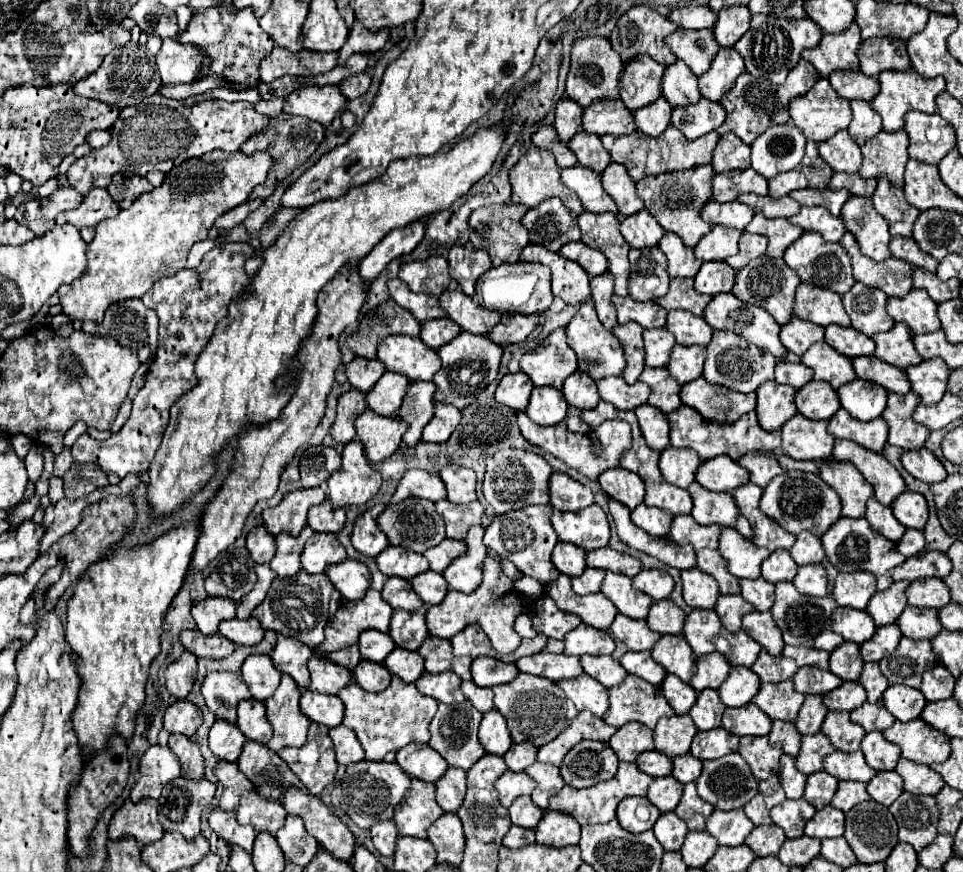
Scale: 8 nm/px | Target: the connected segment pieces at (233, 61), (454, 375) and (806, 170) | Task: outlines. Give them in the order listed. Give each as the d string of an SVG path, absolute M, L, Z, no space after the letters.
M224 7L200 11L198 15L192 17L188 29L178 37L178 41L194 45L208 55L210 67L202 71L198 79L206 75L218 75L230 85L248 85L248 87L258 85L258 65L274 49L272 37L264 33L264 29L258 25L258 19L254 17L250 7L238 13L232 13L230 9Z
M462 331L448 345L442 345L438 349L438 355L442 359L442 369L434 375L434 383L438 387L434 399L440 403L450 403L456 409L464 409L466 405L470 405L474 397L496 379L502 351L504 349L500 345L494 345L494 341L490 341L486 335L474 335L466 331Z
M808 141L802 163L794 171L780 173L778 177L768 181L768 195L772 199L778 199L778 197L788 195L794 189L808 189L808 187L826 189L832 173L834 171L830 169L830 165L822 161L818 153L818 145L814 141Z

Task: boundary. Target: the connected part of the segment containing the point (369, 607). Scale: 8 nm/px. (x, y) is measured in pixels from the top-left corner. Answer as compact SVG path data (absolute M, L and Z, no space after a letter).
M368 589L364 599L352 603L344 601L338 607L332 623L326 625L326 639L316 649L322 649L326 653L344 649L346 645L358 643L360 631L366 629L378 629L388 633L390 615L392 607L380 597L378 591Z

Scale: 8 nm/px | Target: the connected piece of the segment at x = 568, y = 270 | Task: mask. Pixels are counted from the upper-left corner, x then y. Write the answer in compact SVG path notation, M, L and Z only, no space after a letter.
M530 243L522 253L520 261L538 261L552 271L552 293L568 305L580 305L590 299L590 277L574 261L564 259L560 253L548 251L544 245Z

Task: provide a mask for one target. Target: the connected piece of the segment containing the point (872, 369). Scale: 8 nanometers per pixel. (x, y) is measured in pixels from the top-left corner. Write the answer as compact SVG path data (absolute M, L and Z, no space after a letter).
M858 357L852 361L854 373L862 381L872 381L876 385L882 385L886 391L892 393L908 393L910 381L902 369L894 369L894 365L886 365L884 361L878 361L878 357Z

